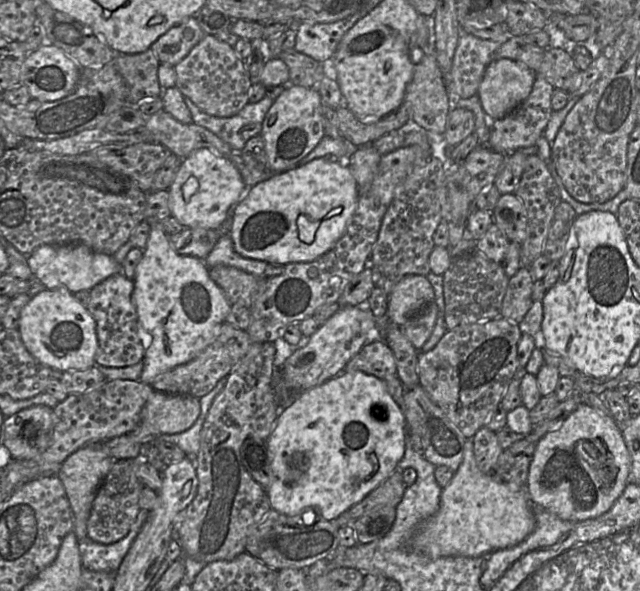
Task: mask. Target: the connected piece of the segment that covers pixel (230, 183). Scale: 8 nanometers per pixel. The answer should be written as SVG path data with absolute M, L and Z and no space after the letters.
M202 148L182 159L175 179L167 190L171 216L184 227L219 229L229 223L233 207L241 200L247 186L227 157Z

